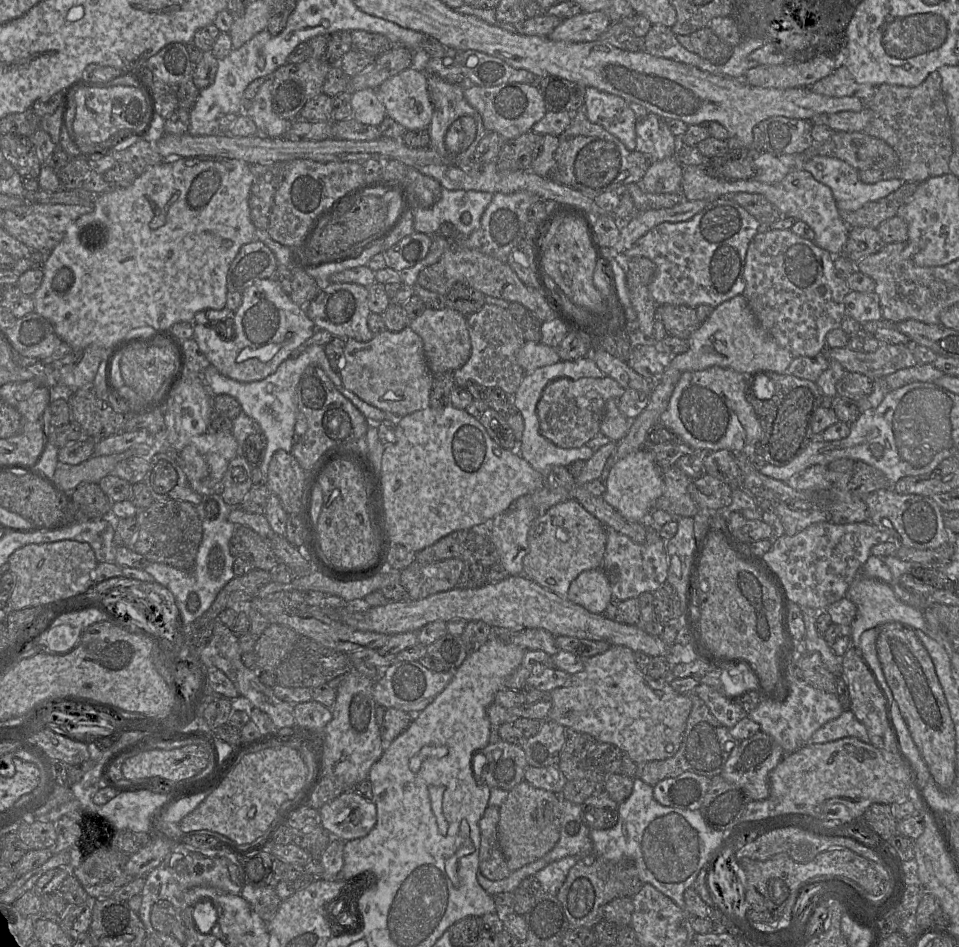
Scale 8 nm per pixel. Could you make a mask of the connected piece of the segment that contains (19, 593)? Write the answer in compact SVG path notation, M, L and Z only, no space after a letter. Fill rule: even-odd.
M62 540L19 548L8 559L9 570L15 579L15 587L10 595L11 609L21 610L85 593L95 584L93 573L97 564L93 548L85 542Z

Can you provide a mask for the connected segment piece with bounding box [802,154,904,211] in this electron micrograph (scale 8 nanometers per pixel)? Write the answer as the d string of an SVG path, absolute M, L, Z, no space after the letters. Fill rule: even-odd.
M812 154L806 158L802 169L812 174L817 181L830 188L839 211L855 211L867 203L882 199L896 191L904 182L900 179L889 179L866 184L860 181L859 170L848 163L837 158L817 154Z

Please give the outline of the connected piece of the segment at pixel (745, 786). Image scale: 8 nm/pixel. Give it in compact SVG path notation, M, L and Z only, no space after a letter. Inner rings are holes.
M759 731L754 736L741 741L738 749L731 752L720 775L727 782L740 787L751 801L768 799L770 795L769 773L784 756L784 750L773 738Z

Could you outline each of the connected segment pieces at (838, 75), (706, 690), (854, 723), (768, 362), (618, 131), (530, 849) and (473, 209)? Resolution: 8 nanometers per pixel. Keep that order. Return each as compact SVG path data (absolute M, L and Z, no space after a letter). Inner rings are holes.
M845 65L836 67L827 77L809 87L813 92L829 97L853 96L869 103L877 86L859 83Z
M699 683L693 693L705 703L714 718L728 729L747 716L739 705L706 684Z
M844 710L838 718L818 729L807 744L822 744L845 737L854 737L864 743L870 743L865 726L851 710Z
M744 295L735 296L714 308L706 321L688 338L688 344L688 351L671 358L664 374L655 382L648 405L630 422L628 433L618 442L611 457L614 461L623 459L643 447L648 432L660 422L661 415L668 408L671 395L683 373L721 367L745 375L758 372L785 374L793 360L791 353L779 346L760 326Z
M586 87L584 110L590 122L602 126L628 150L636 150L636 116L626 100Z
M523 780L508 791L499 812L498 842L510 872L542 858L559 840L559 796L553 792L536 788Z
M442 187L440 199L431 207L414 207L412 214L414 217L415 232L427 235L435 235L440 225L445 222L452 223L463 237L468 237L480 227L481 217L493 199L494 194L476 190L448 190ZM464 212L471 214L471 222L464 224L461 216Z

